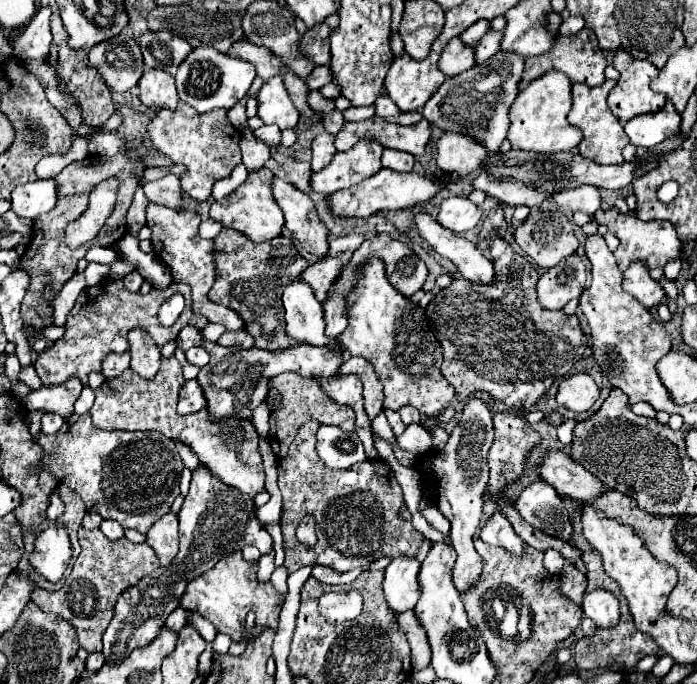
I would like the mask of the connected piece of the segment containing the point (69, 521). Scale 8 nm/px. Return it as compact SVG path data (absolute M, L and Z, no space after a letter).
M59 483L58 489L59 496L65 503L65 513L61 515L61 519L57 519L57 525L67 525L73 547L75 547L75 555L77 555L77 547L79 547L77 529L81 527L81 521L83 521L83 515L87 513L87 509L85 509L85 503L81 501L81 497L75 495L75 491L71 491L67 485Z

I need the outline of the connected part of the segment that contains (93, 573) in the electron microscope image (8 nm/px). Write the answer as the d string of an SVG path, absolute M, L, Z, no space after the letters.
M79 529L79 543L81 543L81 555L75 561L75 567L71 575L67 577L63 589L59 591L45 591L35 587L31 593L31 601L39 605L39 609L55 613L65 617L71 625L77 627L79 645L87 649L89 653L101 651L101 637L113 617L113 607L117 597L133 587L139 579L149 575L159 567L159 559L155 551L149 545L137 545L129 539L111 541L107 539L101 529Z

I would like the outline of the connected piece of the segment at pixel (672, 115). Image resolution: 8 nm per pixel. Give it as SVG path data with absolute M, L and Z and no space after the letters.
M671 101L657 113L637 115L635 119L625 123L625 133L629 135L631 143L637 147L655 147L661 141L679 133L681 115L671 107Z

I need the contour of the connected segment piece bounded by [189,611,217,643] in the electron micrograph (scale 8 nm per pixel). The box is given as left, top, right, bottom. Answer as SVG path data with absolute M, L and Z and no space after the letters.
M189 611L189 623L193 623L195 627L197 627L197 631L199 631L199 635L207 641L207 643L211 643L213 639L215 639L215 635L217 635L217 631L215 631L215 627L207 621L207 619L203 619L199 613L195 613L195 611Z

